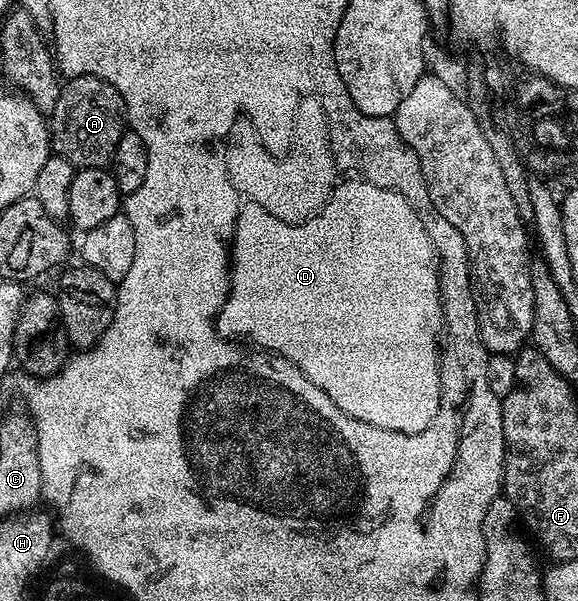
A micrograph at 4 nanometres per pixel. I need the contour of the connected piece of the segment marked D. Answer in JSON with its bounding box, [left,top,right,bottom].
[216,177,444,435]

